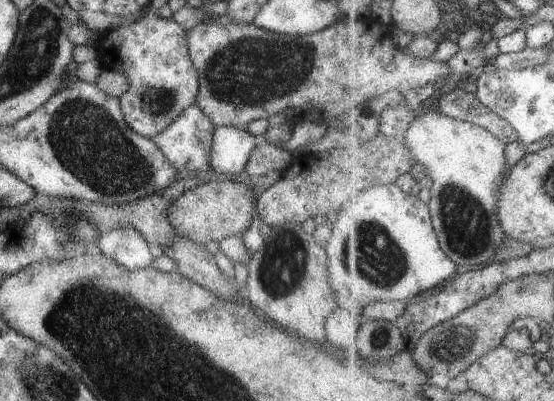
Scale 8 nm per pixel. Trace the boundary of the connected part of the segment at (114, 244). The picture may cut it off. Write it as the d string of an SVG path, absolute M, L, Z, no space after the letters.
M117 226L110 232L99 235L95 250L128 270L151 265L156 254L151 245L131 226Z

